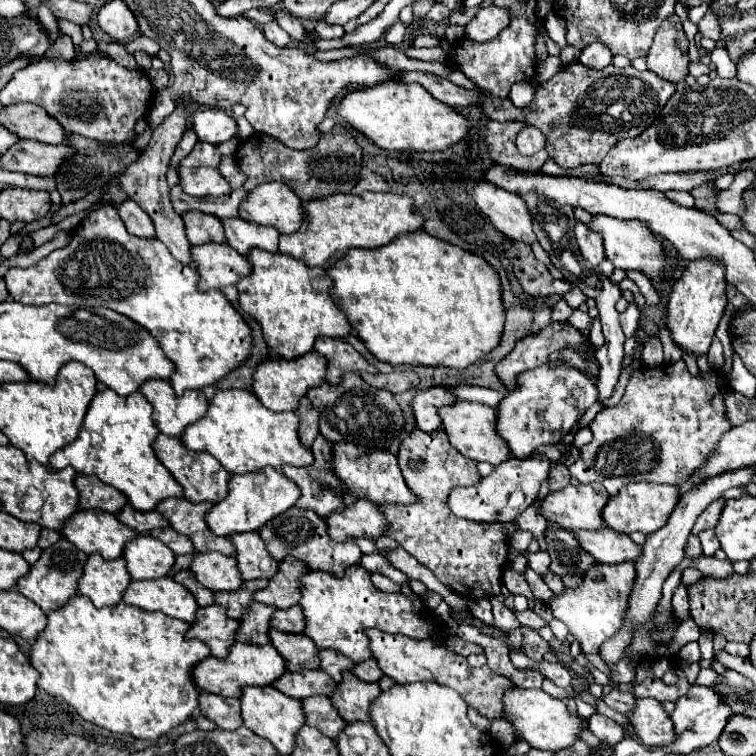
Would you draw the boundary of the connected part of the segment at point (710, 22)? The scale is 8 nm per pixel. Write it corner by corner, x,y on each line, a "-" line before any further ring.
706,12
706,16
698,22
698,30
702,36
708,36
712,40
720,40
720,26
718,26
718,14
716,12

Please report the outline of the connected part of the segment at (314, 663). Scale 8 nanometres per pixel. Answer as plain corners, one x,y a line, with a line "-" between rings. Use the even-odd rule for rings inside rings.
272,630
270,638
276,650
286,658
288,672
298,672
304,668
314,668
314,670
320,668
320,658
318,658
320,650
316,650
316,644
312,644
308,636

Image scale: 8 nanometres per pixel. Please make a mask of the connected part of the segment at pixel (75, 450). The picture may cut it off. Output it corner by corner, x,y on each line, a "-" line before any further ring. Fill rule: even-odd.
108,388
94,396
84,418
84,430
76,442
54,452
50,456
50,466
56,470
72,466
78,474
94,474
104,484
118,488
136,510
150,512
158,506
160,500
184,496
180,484
152,450
158,434
160,432
152,420
152,406
142,392
118,396

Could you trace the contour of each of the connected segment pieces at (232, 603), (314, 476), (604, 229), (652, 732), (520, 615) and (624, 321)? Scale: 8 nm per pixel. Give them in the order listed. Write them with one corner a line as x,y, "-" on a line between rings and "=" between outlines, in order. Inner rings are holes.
250,580
244,582
242,588
238,588
236,592
216,592
216,604
226,608
226,614
230,618
240,620
240,616
244,616
244,612
248,612
248,604
252,604
254,594
262,588
268,586
268,580
=
318,436
312,444
312,452
316,456
314,464
312,466
306,466
306,468
290,468
290,466
284,466
282,468
282,474
288,476
290,480
294,480
302,492
300,500
296,502
298,508
308,508
308,510
314,510
318,516
326,518
330,516
332,512
342,512
346,508
346,502
344,502
344,490
346,490
346,484
332,472
332,442
326,440
324,436
=
596,216
588,226
602,234
606,258
616,268
638,270
650,278
660,278
660,280
664,278
668,260
666,260
662,240
658,236
652,236
652,232
648,232
648,228
644,228
644,224
640,224
640,220
616,220
612,216
=
654,698
636,700
636,710
628,716
628,720
646,746
664,746
676,740
676,732
672,732
672,720
668,712
=
532,609
523,612
514,611
516,618
522,626
528,626
534,630
538,630
548,624
537,615
=
634,302
620,314
620,326
622,326
626,338
630,338
634,334
634,330
638,328
638,316
640,316
640,310

